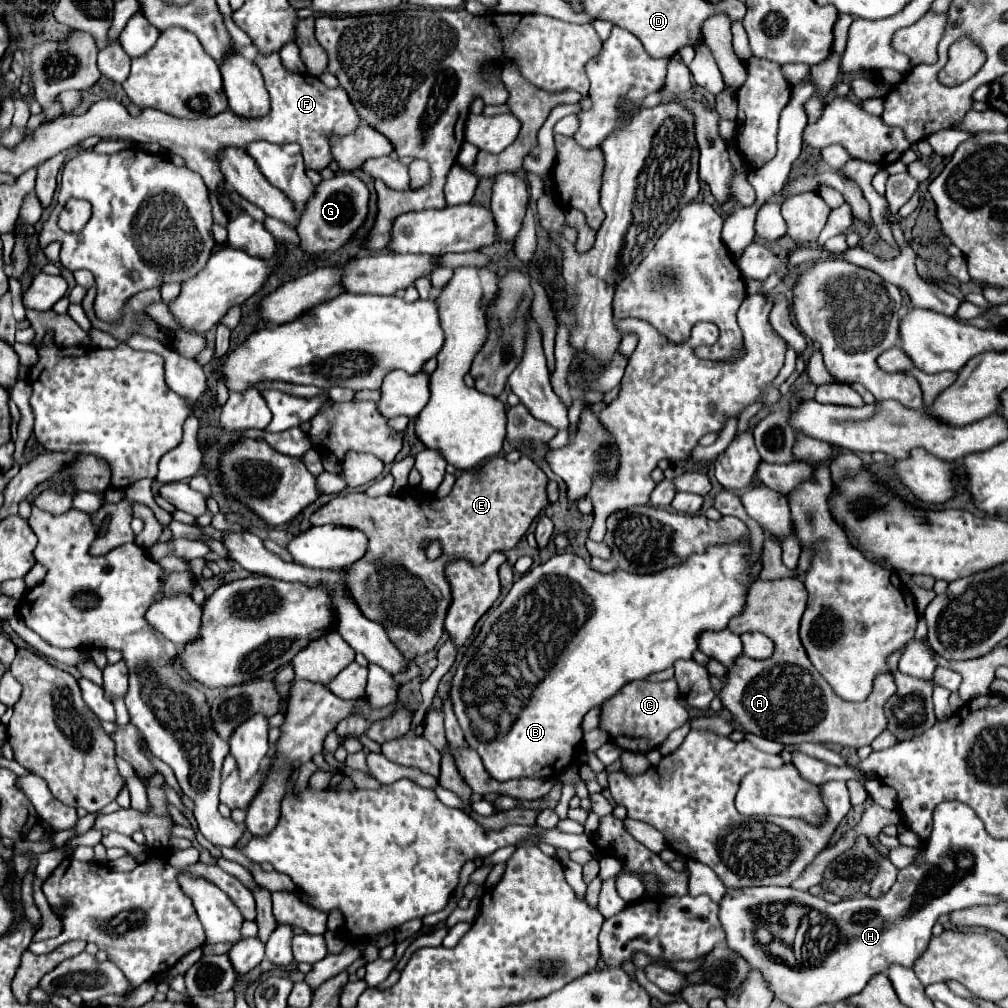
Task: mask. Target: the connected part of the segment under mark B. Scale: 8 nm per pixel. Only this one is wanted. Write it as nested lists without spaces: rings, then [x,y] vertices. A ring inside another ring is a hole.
[[[746,538],[746,540],[740,540],[740,542],[732,542],[732,544],[710,546],[710,548],[706,548],[706,552],[692,554],[686,562],[682,562],[678,566],[672,566],[672,568],[666,568],[662,572],[654,572],[654,574],[630,574],[630,572],[622,572],[622,570],[616,570],[614,574],[600,574],[600,572],[592,570],[590,564],[586,564],[580,556],[576,556],[572,552],[556,554],[548,562],[528,570],[522,578],[518,578],[512,584],[506,598],[488,614],[488,618],[484,620],[478,636],[474,638],[470,648],[464,652],[460,664],[456,668],[456,674],[452,678],[450,698],[452,698],[452,704],[454,704],[454,712],[458,716],[458,722],[464,730],[466,744],[480,754],[486,772],[498,782],[512,780],[514,776],[516,778],[522,778],[522,776],[544,778],[544,776],[554,774],[554,778],[558,778],[576,760],[576,754],[580,752],[580,740],[582,740],[580,724],[582,724],[584,714],[590,708],[596,708],[596,706],[604,704],[624,684],[628,684],[632,680],[646,680],[650,674],[656,674],[660,670],[670,668],[678,658],[692,660],[692,654],[698,648],[698,636],[702,632],[724,630],[728,626],[730,618],[738,616],[744,610],[748,588],[760,578],[760,576],[752,576],[752,564],[754,564],[752,546],[750,546],[750,540]]]

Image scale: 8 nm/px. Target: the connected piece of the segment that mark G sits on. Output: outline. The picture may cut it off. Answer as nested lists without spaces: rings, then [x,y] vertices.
[[[352,172],[336,174],[330,180],[322,180],[304,210],[300,224],[296,226],[296,232],[300,236],[300,248],[310,256],[340,250],[354,238],[358,228],[364,224],[368,216],[368,200],[370,192],[366,184]]]

